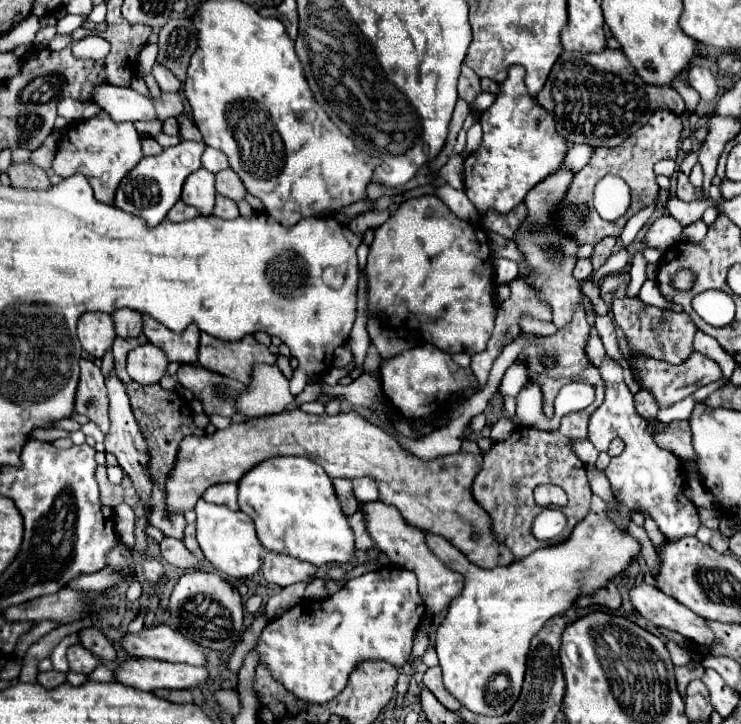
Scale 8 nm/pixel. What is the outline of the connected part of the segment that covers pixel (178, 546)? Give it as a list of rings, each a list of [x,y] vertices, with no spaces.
[[[163,538],[163,542],[161,542],[161,556],[169,564],[181,566],[181,568],[189,568],[189,566],[197,564],[197,558],[177,538]]]

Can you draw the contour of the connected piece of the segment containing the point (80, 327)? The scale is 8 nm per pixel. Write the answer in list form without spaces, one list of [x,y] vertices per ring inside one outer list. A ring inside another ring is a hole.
[[[85,312],[77,324],[77,336],[85,352],[95,358],[103,358],[115,338],[111,316],[105,312]]]

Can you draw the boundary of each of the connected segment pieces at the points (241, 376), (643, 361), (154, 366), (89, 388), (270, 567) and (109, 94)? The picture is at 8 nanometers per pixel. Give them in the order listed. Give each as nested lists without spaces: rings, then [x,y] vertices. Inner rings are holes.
[[[201,332],[197,358],[199,366],[235,378],[243,384],[247,384],[247,372],[251,372],[251,364],[255,364],[255,360],[275,364],[275,356],[269,352],[269,348],[259,344],[251,334],[229,342]]]
[[[693,352],[689,356],[689,360],[685,360],[679,366],[673,366],[669,362],[663,362],[663,360],[655,360],[655,358],[645,356],[645,354],[633,354],[629,358],[629,370],[631,370],[633,378],[639,382],[639,388],[649,390],[653,394],[657,406],[661,406],[661,408],[673,406],[675,402],[687,398],[697,388],[701,388],[701,386],[705,386],[709,382],[715,382],[715,380],[719,380],[723,376],[721,368],[719,368],[719,364],[715,364],[715,360],[699,356],[697,352]]]
[[[141,344],[127,356],[127,372],[139,384],[157,384],[167,372],[167,354],[155,344]]]
[[[81,360],[81,376],[75,392],[75,412],[85,414],[91,422],[95,422],[101,432],[109,430],[107,418],[107,390],[101,368],[93,364],[93,360]]]
[[[271,550],[265,552],[261,570],[263,570],[263,576],[269,584],[275,584],[281,588],[295,584],[295,582],[309,580],[311,576],[317,574],[317,568],[313,564],[307,564],[299,558],[279,554],[279,552],[271,552]]]
[[[101,84],[93,92],[93,102],[97,102],[101,110],[105,110],[117,122],[157,120],[157,112],[151,98],[141,96],[133,88]]]

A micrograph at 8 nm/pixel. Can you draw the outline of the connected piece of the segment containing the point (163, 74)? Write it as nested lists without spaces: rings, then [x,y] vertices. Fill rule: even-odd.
[[[155,62],[155,66],[153,66],[153,78],[157,80],[161,92],[179,92],[179,90],[181,90],[181,82],[179,82],[167,68],[163,68],[163,66],[157,64],[157,62]]]

